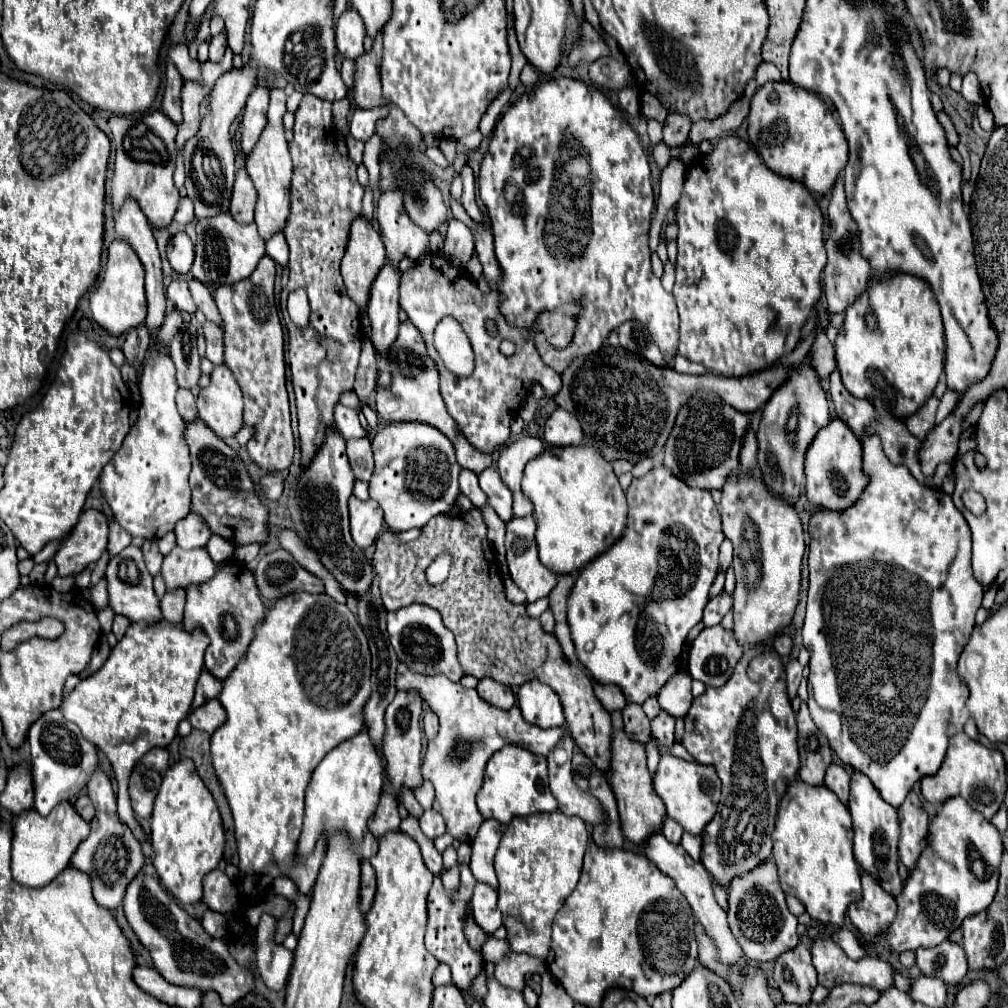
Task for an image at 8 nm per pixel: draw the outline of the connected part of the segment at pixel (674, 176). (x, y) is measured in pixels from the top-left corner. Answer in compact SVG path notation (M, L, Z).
M675 157L669 161L661 173L661 193L659 193L659 201L657 201L657 215L655 215L655 219L651 223L651 231L649 231L651 251L655 251L659 245L659 233L661 233L663 219L675 209L675 205L681 197L685 170L683 161L679 157Z

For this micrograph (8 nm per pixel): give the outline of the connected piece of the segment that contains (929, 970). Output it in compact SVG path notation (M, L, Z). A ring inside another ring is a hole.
M951 941L939 943L937 947L931 949L917 951L915 965L923 975L941 979L947 989L959 985L967 975L967 959L963 947Z

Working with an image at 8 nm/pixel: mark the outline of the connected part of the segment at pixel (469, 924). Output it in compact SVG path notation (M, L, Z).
M467 911L465 919L463 919L463 931L465 931L465 937L467 937L469 945L473 947L473 951L477 951L481 955L481 949L483 949L485 941L489 939L489 935L485 931L481 931L481 927L475 923L471 911Z

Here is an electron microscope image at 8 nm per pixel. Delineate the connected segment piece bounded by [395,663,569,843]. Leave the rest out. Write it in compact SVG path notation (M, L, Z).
M399 663L397 667L397 690L416 690L423 693L423 699L431 707L431 711L439 717L439 733L433 741L427 743L427 753L421 765L423 779L429 779L435 787L433 809L445 819L447 833L459 841L473 841L479 827L483 825L483 817L475 805L475 795L481 787L483 769L489 757L505 745L527 747L529 751L547 757L559 741L569 735L569 729L543 729L531 723L525 723L519 707L511 707L509 711L497 709L485 699L477 695L475 689L465 689L459 683L445 679L445 675L423 677L415 675Z

